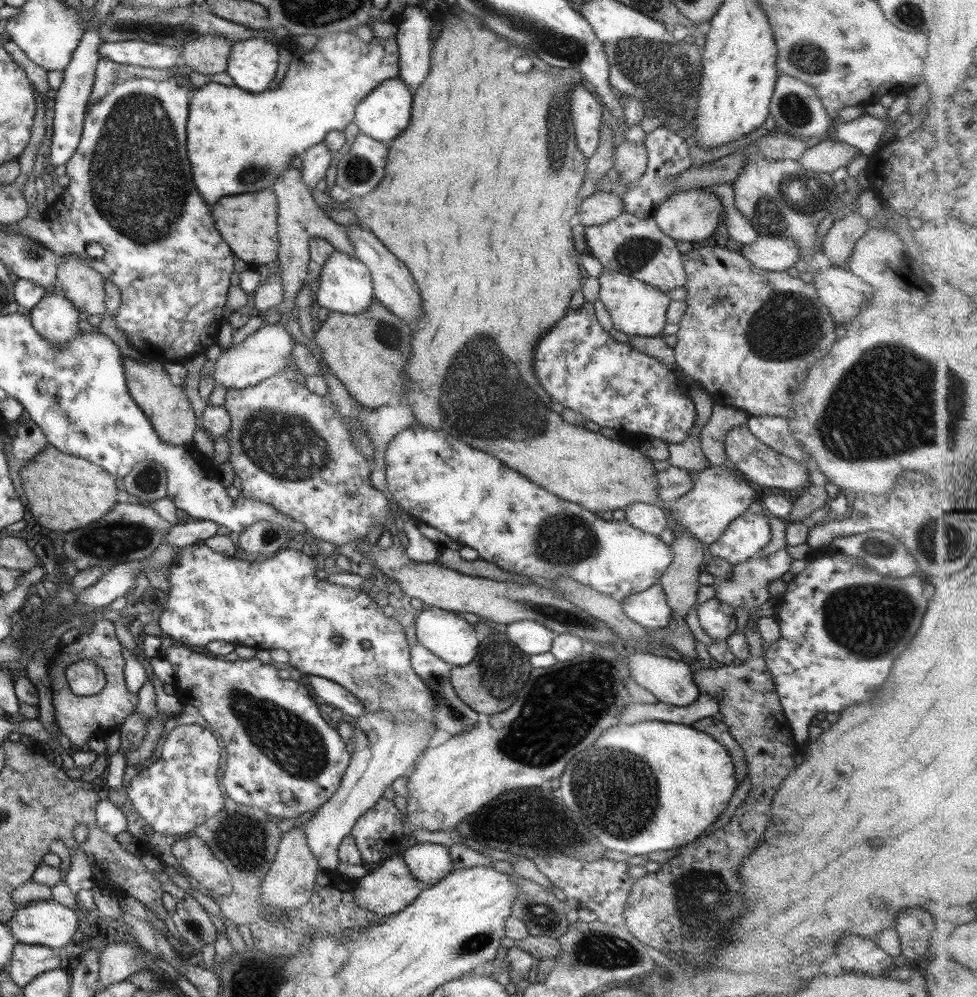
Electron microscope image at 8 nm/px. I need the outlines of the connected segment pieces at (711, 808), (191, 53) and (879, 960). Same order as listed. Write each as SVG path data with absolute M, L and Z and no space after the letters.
M641 722L641 724L625 724L619 723L607 730L583 752L575 754L569 764L565 766L563 774L559 776L559 790L561 790L561 800L563 804L585 824L585 828L599 840L599 844L603 848L609 850L617 850L623 852L628 857L631 856L645 856L649 852L659 852L659 850L671 850L671 848L678 848L684 844L689 844L695 841L699 835L705 830L709 829L719 814L723 812L725 806L731 798L731 794L735 792L737 787L736 778L734 775L734 764L728 755L728 752L718 743L715 742L707 733L699 732L692 726L685 726L682 724L673 724L671 722Z
M221 36L201 37L186 42L180 53L181 64L202 75L225 73L232 44L231 40L227 41Z
M847 934L836 944L834 954L845 971L881 976L895 959L881 950L874 940Z

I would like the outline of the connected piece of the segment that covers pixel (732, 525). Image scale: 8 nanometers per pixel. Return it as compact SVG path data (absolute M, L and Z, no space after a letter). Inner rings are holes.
M747 510L741 516L731 520L727 524L727 528L723 530L723 534L719 536L719 539L709 545L709 558L725 561L725 563L729 563L731 566L741 564L758 556L769 540L770 528L768 518L760 515L756 516Z

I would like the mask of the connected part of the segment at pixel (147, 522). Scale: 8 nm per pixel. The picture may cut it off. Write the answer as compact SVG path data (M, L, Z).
M138 502L115 503L101 520L64 534L63 556L73 562L79 571L92 566L103 565L107 570L115 563L142 562L161 545L169 526L150 506L146 507Z

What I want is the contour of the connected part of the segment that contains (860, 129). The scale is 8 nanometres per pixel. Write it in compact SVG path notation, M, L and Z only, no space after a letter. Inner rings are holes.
M867 114L847 122L833 123L835 139L844 142L866 157L881 145L886 117L877 119Z

